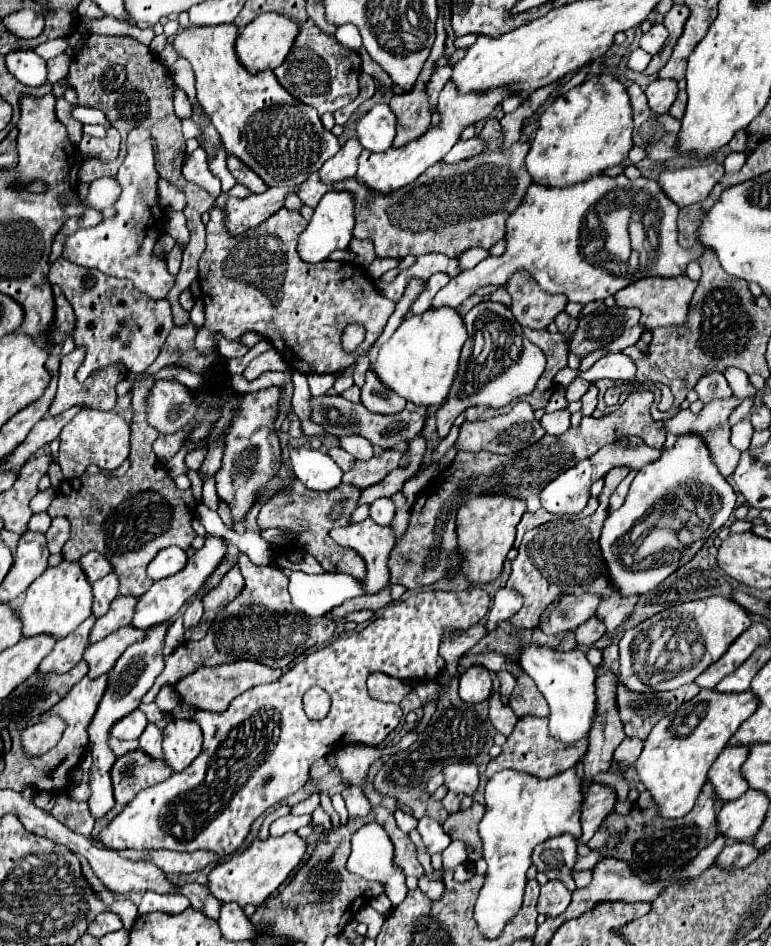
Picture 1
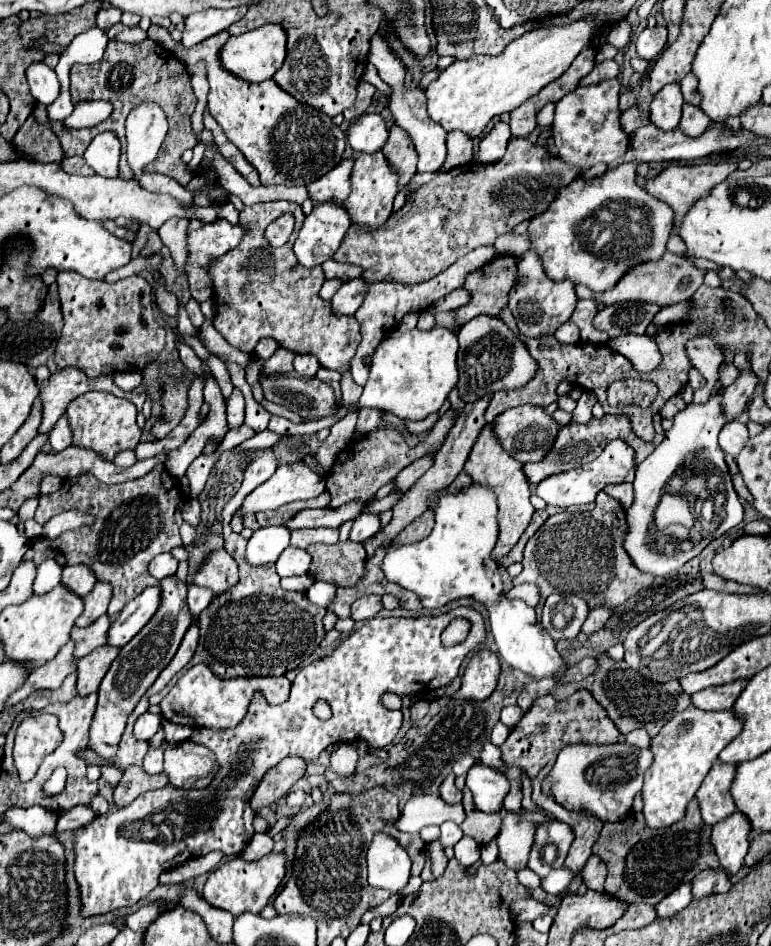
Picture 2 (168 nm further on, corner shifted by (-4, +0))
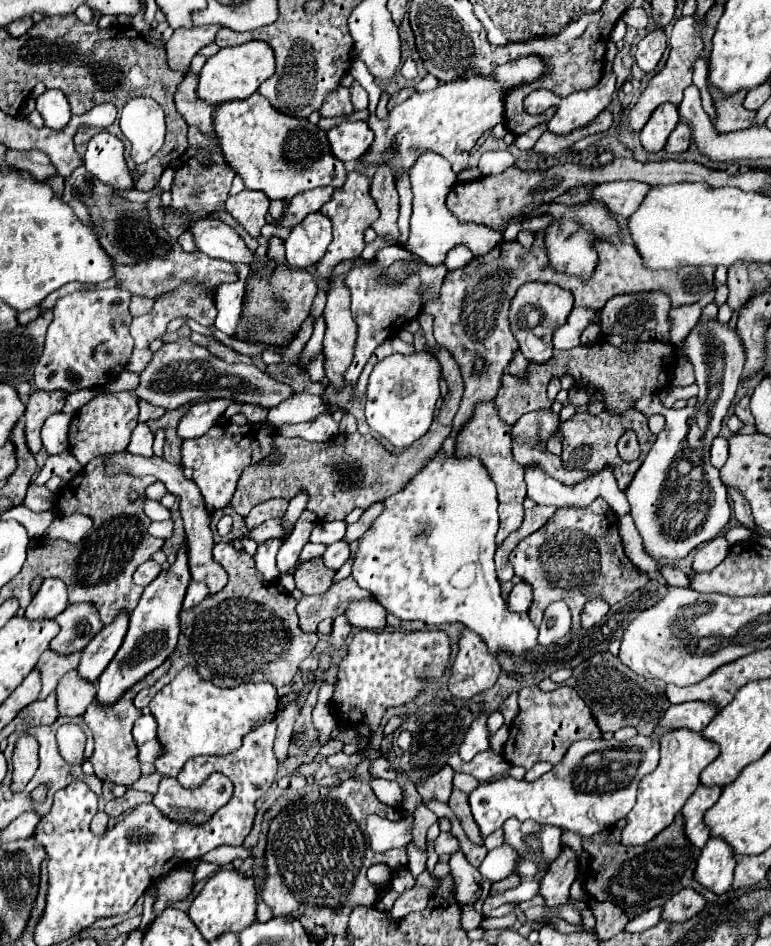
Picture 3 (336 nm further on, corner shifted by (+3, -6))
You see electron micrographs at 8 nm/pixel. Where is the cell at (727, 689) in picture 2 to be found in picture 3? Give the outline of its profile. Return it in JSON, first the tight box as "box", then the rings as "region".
{"box":[655,700,717,736],"region":[[[701,700],[671,706],[659,720],[659,724],[655,728],[655,736],[661,736],[673,728],[685,728],[685,726],[695,732],[701,732],[715,718],[715,714],[717,714],[717,708],[713,708],[713,704],[705,704]]]}

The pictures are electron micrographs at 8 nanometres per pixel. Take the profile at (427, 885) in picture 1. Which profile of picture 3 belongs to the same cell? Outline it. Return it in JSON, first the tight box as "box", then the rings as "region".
{"box":[413,802,437,850],"region":[[[421,802],[417,808],[415,808],[415,824],[413,824],[413,844],[419,848],[419,850],[425,850],[425,834],[429,830],[431,824],[435,824],[437,820],[433,820],[433,812],[427,810],[427,806]]]}

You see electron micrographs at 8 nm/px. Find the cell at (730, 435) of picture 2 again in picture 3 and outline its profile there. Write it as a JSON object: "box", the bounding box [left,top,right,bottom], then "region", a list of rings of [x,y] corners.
{"box":[711,436,729,468],"region":[[[717,436],[711,446],[711,464],[715,468],[721,468],[727,460],[727,452],[729,452],[729,440],[723,436]]]}

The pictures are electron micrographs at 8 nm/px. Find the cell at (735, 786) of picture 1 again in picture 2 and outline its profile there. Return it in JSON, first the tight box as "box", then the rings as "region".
{"box":[696,762,736,826],"region":[[[714,762],[712,770],[704,778],[702,786],[698,788],[696,798],[702,808],[704,824],[714,826],[720,820],[728,818],[732,812],[736,812],[736,804],[728,794],[734,772],[736,772],[736,766],[724,766],[724,762]]]}

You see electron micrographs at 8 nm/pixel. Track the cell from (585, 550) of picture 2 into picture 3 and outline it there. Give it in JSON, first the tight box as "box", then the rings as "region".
{"box":[509,498,649,630],"region":[[[601,498],[585,508],[559,508],[545,526],[519,542],[509,560],[515,566],[515,574],[533,588],[529,618],[535,626],[539,626],[547,604],[565,600],[573,614],[573,630],[579,630],[583,606],[589,600],[599,598],[607,604],[617,604],[649,582],[649,574],[625,556],[617,532],[617,516]]]}

